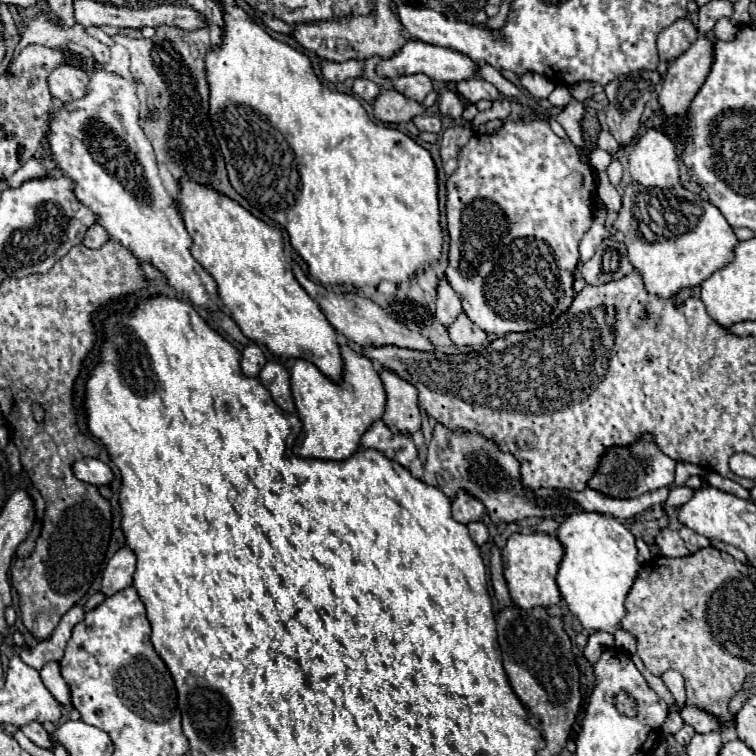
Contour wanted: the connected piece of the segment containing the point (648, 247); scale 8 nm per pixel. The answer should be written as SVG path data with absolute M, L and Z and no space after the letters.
M628 184L614 228L624 234L622 244L626 246L628 260L642 276L646 292L658 298L670 298L682 288L702 284L712 272L732 260L732 248L738 242L722 212L682 186L670 188L670 200L664 198L652 204L648 200L648 188Z

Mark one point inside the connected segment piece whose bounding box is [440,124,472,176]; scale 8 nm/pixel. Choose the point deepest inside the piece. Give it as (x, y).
(453, 139)

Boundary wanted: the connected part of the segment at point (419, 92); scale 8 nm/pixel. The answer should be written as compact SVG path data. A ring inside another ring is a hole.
M412 74L412 76L398 76L394 80L394 90L416 100L424 102L426 94L432 90L432 82L426 74Z

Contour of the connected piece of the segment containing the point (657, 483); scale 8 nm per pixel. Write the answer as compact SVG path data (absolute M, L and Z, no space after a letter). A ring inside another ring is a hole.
M642 436L636 444L632 444L628 448L608 450L604 454L604 460L600 460L600 468L596 470L596 476L592 476L588 486L596 488L608 496L636 498L644 492L650 492L650 490L656 490L662 486L670 486L674 482L674 468L676 468L676 462L672 458L664 456L656 448L652 438Z

